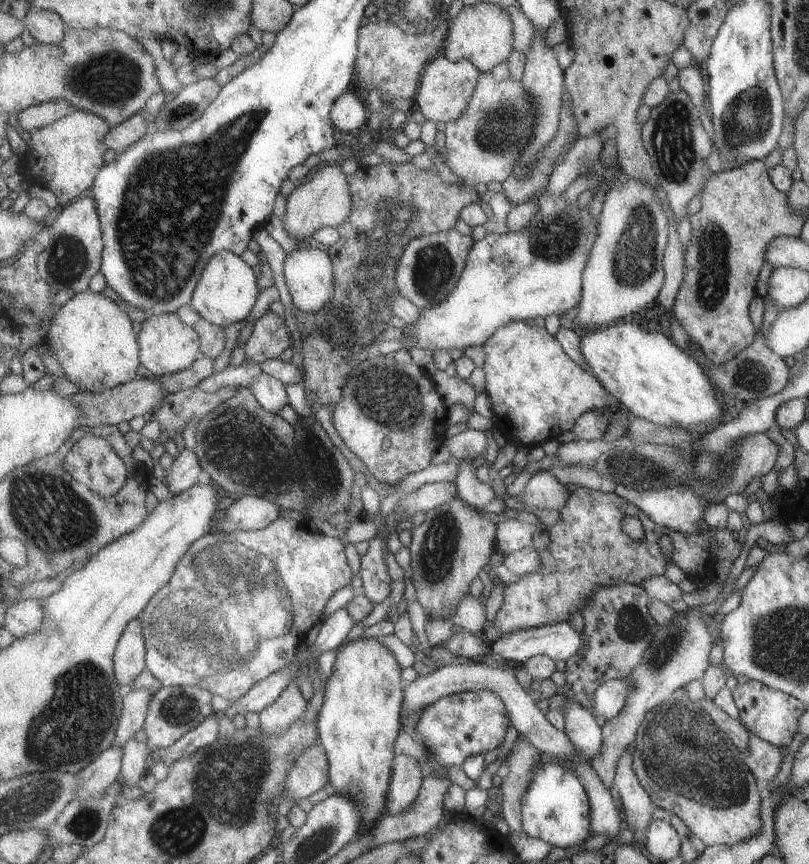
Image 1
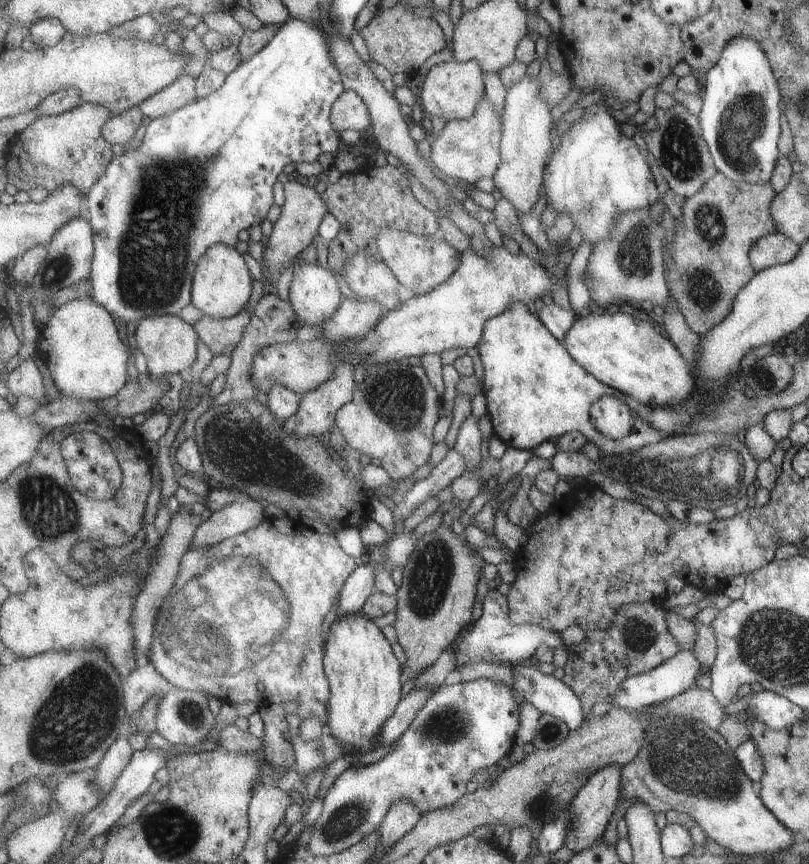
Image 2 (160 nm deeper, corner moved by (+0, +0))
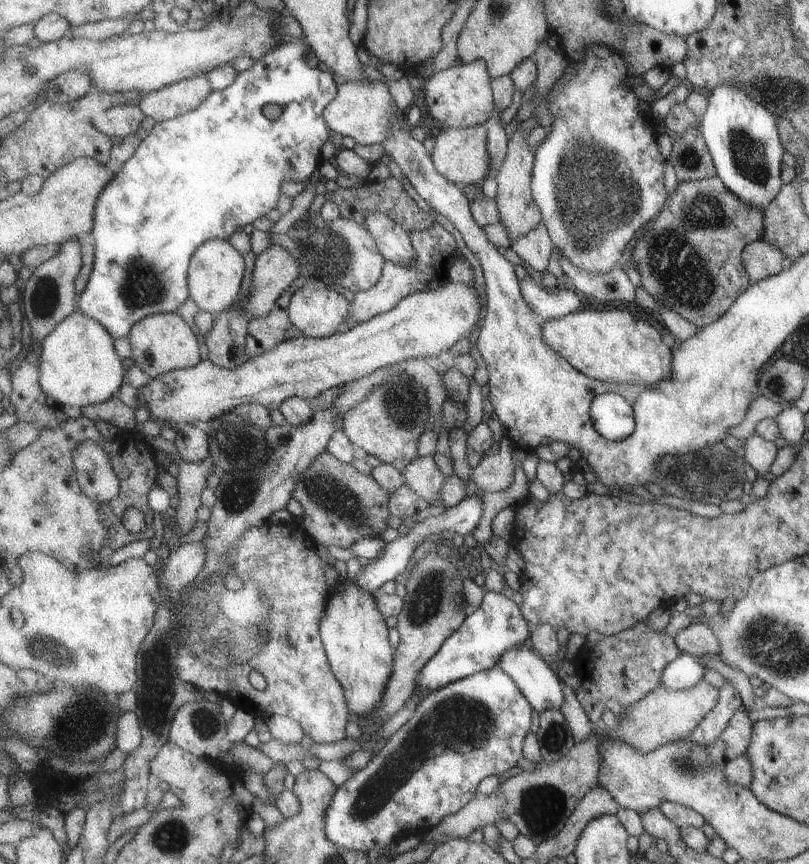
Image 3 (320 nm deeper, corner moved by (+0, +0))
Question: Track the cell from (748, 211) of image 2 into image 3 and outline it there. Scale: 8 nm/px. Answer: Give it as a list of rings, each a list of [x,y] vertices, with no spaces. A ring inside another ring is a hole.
[[[715,174],[694,181],[678,181],[665,206],[643,228],[632,246],[632,258],[640,274],[640,286],[656,304],[676,312],[698,330],[713,323],[734,304],[749,286],[741,261],[742,248],[762,236],[763,212],[740,201]]]

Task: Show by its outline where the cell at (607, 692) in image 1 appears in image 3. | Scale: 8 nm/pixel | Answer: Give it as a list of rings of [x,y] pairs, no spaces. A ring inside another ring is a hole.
[[[679,652],[662,670],[659,687],[672,691],[689,688],[702,679],[704,671],[694,655]]]

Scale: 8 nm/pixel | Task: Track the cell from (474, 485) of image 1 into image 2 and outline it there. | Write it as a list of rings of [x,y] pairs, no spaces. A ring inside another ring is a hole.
[[[469,415],[467,420],[461,425],[458,441],[454,446],[465,458],[468,464],[468,471],[475,470],[481,463],[481,449],[483,448],[483,438],[479,430],[479,419]]]

